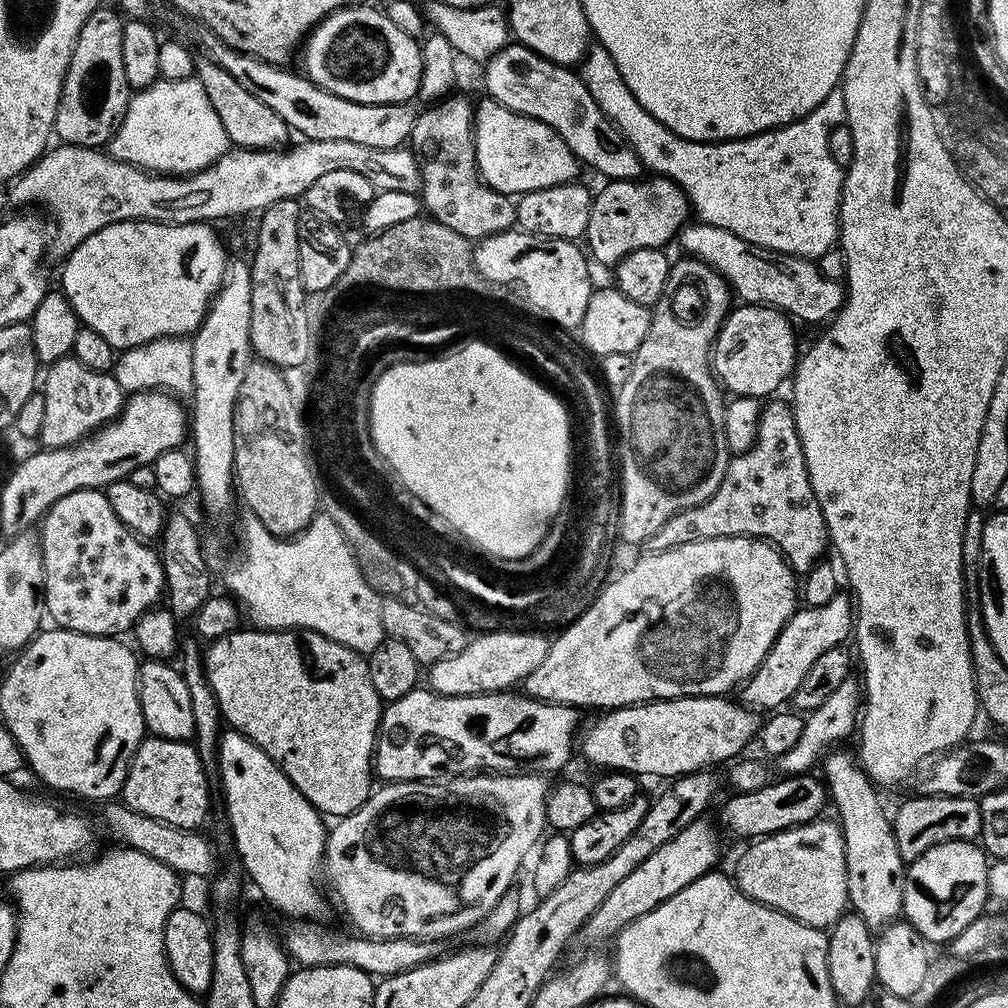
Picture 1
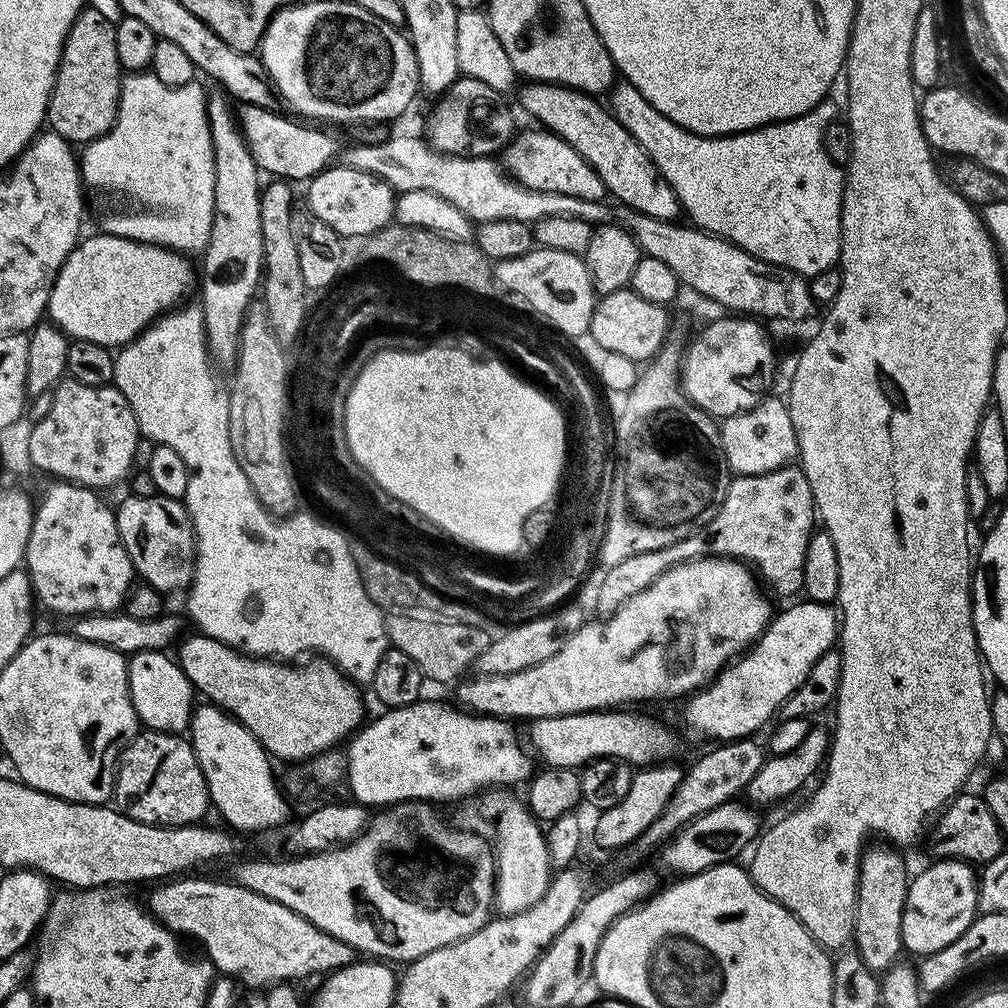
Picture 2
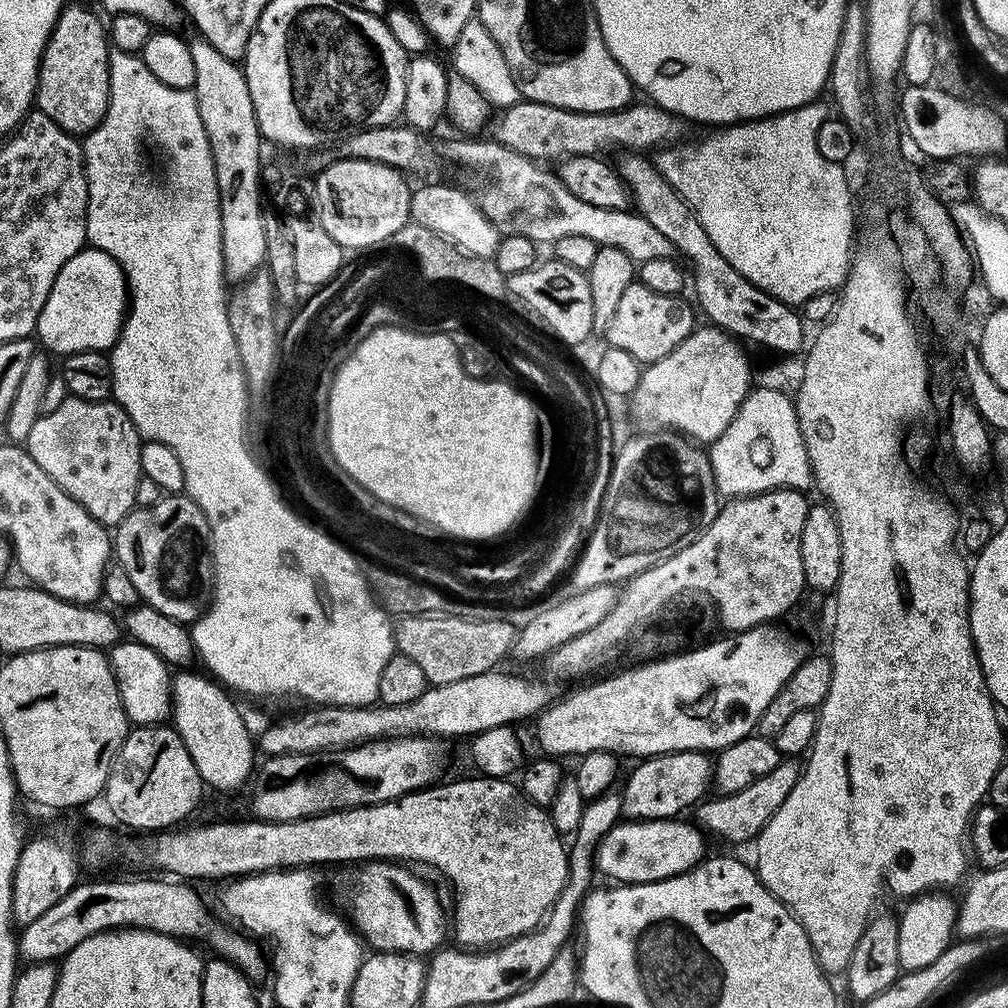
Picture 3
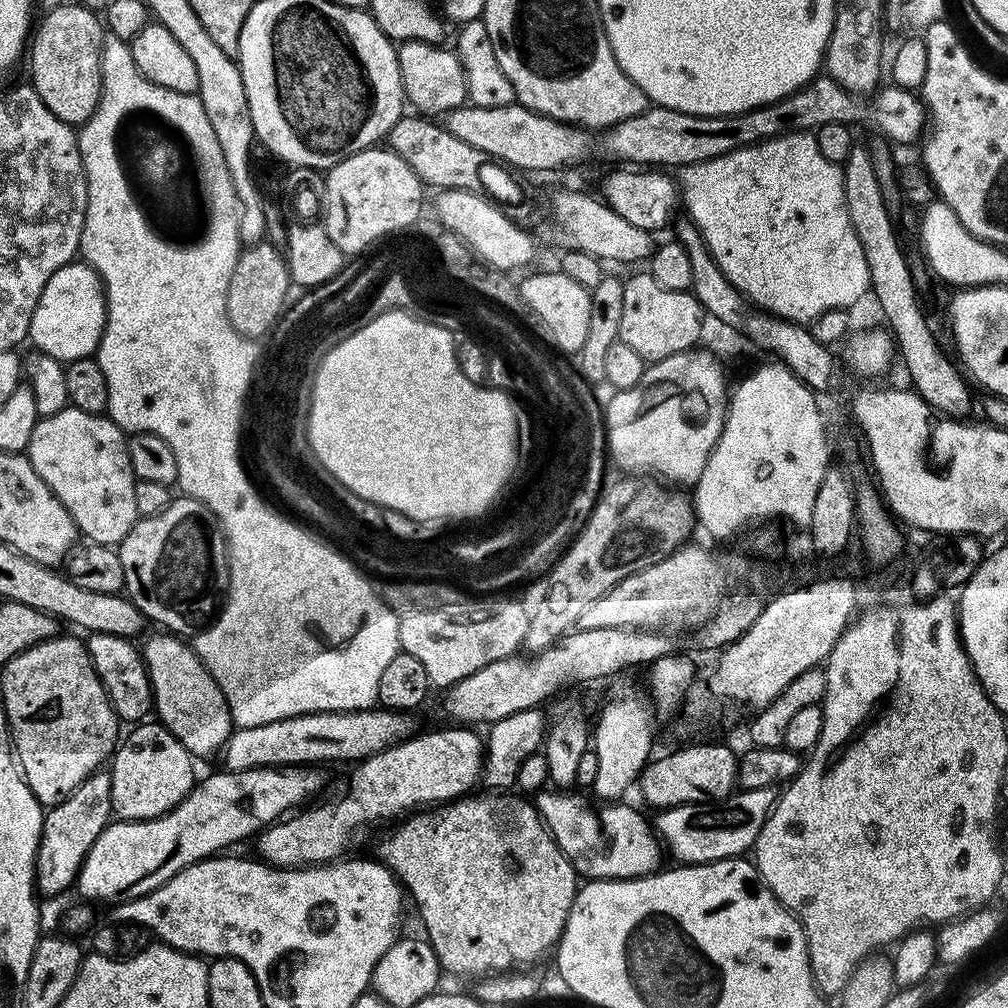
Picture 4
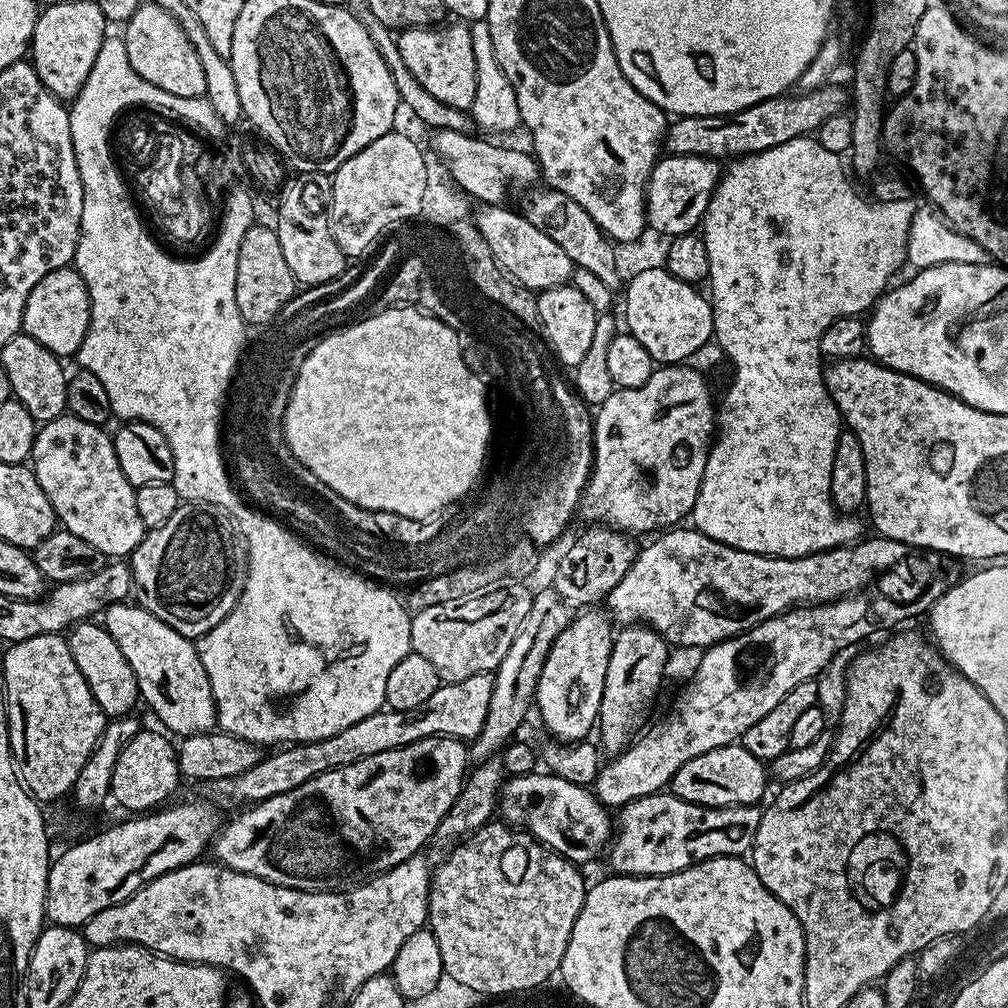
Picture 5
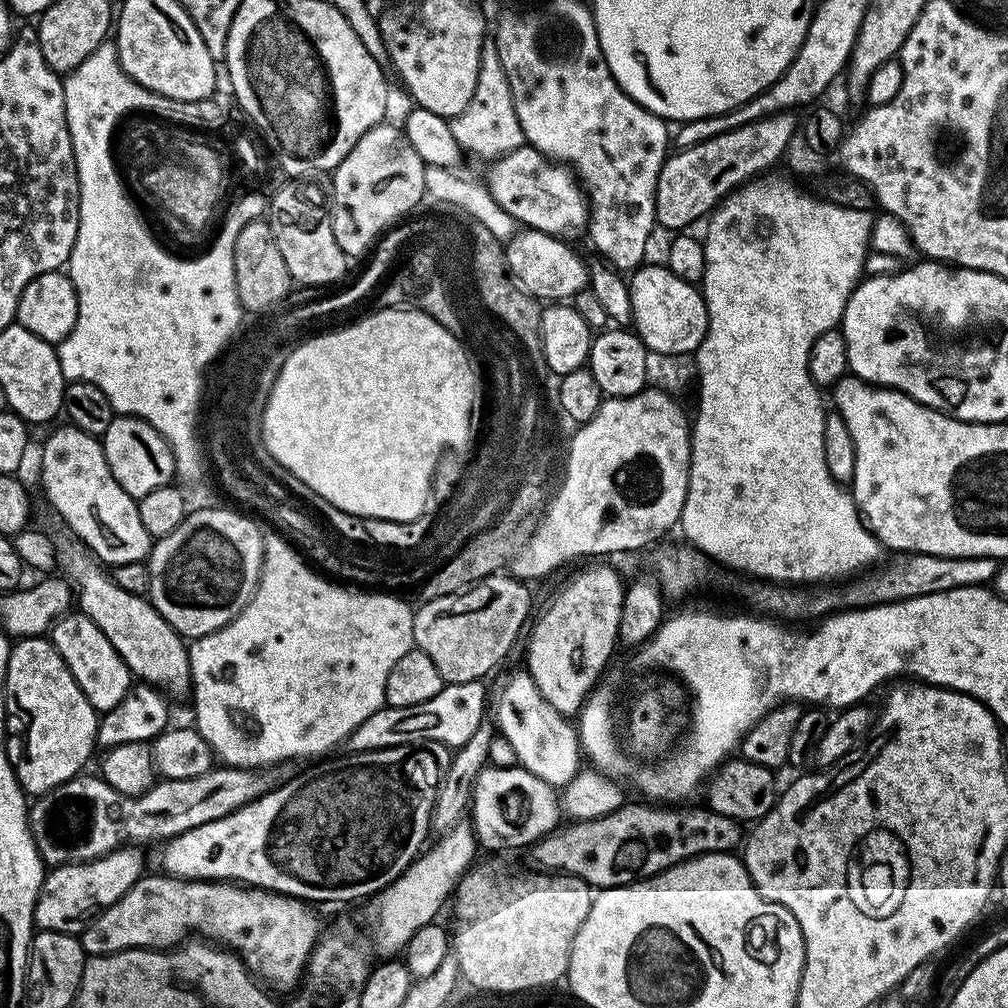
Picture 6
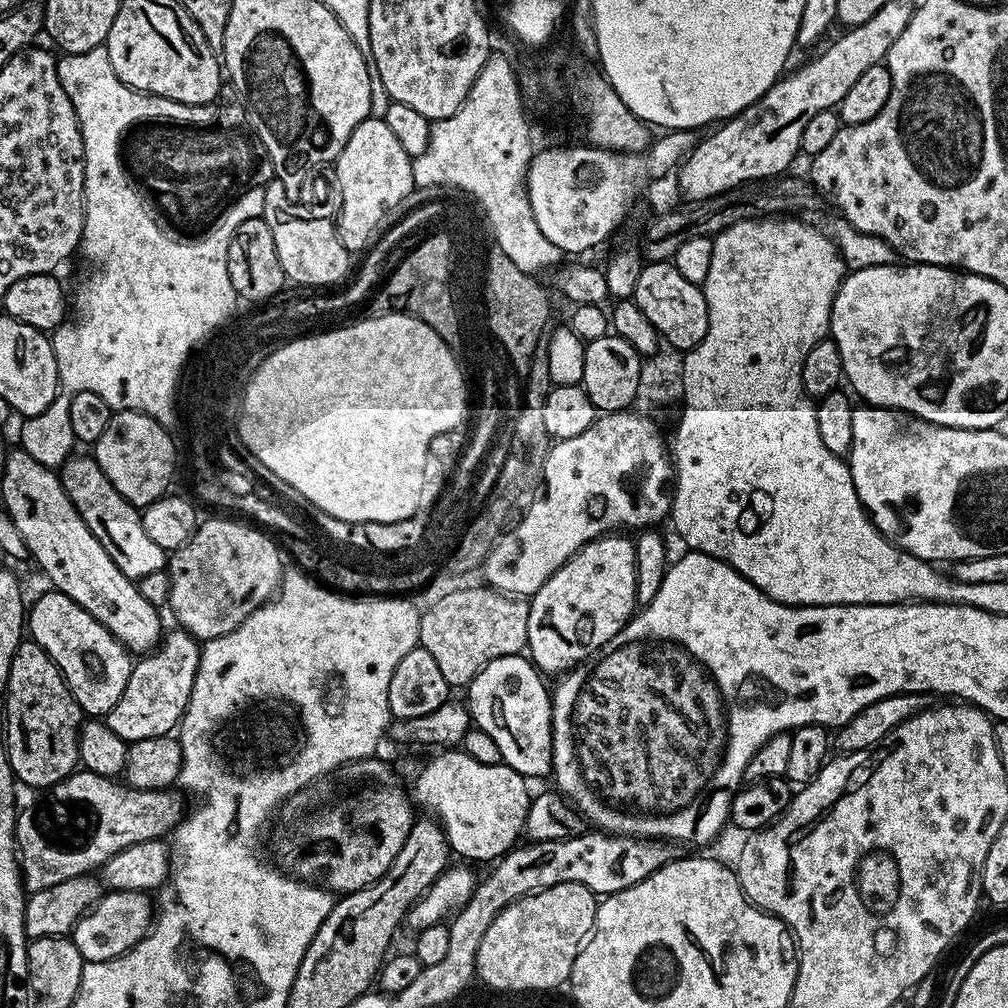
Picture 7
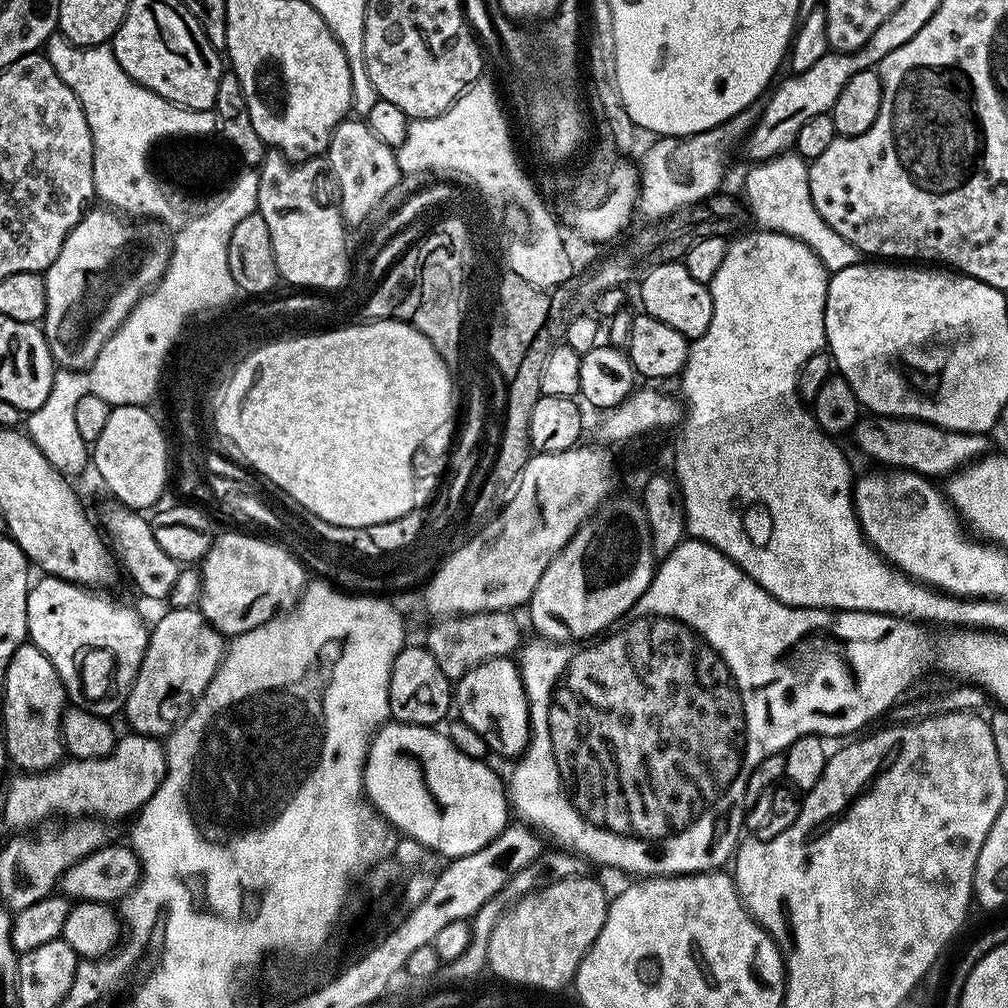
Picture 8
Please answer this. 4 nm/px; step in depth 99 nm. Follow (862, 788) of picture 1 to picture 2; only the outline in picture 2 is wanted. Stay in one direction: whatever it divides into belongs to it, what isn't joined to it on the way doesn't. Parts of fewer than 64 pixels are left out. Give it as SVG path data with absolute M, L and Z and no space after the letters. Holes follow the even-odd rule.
M880 846L884 848L869 847L867 851L860 857L860 873L858 874L858 882L856 883L856 917L854 918L854 926L852 927L852 935L854 937L854 951L860 956L862 962L875 974L883 974L897 963L902 956L902 914L904 913L904 903L908 897L908 886L910 883L910 871L904 865L904 860L899 856L897 849L892 846Z

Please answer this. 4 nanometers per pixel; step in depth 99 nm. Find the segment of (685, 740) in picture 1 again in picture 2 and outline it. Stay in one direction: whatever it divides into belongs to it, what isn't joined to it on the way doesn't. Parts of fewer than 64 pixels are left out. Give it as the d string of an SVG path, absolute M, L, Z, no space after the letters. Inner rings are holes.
M597 710L571 712L565 716L538 718L527 725L531 751L541 756L547 767L579 770L592 760L611 758L625 760L633 766L648 766L653 762L668 762L676 752L676 736L664 724L639 716L632 710Z

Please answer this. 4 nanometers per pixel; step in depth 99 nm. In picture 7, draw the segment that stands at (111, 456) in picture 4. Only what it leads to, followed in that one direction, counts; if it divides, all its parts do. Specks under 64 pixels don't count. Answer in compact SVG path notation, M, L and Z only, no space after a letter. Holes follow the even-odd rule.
M91 455L72 456L65 462L64 469L62 468L63 464L58 475L70 502L74 502L78 514L82 514L82 522L90 526L90 534L94 534L94 538L102 542L114 566L118 566L118 570L122 570L122 574L126 574L126 578L134 582L146 578L146 574L165 571L164 548L155 542L150 542L146 530L142 530L142 518L136 505L122 498L118 490L114 490L110 478L106 478L106 474L98 466L96 459Z

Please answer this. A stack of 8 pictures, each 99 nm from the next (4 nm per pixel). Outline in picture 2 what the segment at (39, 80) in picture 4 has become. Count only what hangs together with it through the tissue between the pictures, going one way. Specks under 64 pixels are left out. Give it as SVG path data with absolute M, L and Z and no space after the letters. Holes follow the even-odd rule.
M92 6L76 15L64 39L56 81L50 94L46 124L51 131L62 134L69 144L83 146L98 139L112 128L120 105L122 69L114 42L116 26L113 17Z

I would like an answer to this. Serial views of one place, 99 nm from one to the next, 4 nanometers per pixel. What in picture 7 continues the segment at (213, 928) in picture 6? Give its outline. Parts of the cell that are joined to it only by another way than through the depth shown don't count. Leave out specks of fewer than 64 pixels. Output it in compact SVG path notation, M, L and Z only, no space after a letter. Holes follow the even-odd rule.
M105 891L91 912L81 916L72 928L70 939L78 946L85 962L97 964L113 960L131 950L142 937L147 936L154 923L154 900L147 892Z

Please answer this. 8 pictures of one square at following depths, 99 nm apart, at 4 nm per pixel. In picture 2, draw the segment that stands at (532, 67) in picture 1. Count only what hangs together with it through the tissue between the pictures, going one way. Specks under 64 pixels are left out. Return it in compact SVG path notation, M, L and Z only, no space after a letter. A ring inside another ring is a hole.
M528 82L523 85L525 88L520 92L520 104L537 120L537 125L543 126L547 131L553 132L555 136L560 136L602 178L604 191L609 197L624 203L625 209L641 212L650 218L659 220L679 221L682 216L680 199L674 194L674 190L662 178L658 166L638 146L638 142L618 122L607 107L599 104L595 95L579 92L573 88L564 88L561 84L537 84Z

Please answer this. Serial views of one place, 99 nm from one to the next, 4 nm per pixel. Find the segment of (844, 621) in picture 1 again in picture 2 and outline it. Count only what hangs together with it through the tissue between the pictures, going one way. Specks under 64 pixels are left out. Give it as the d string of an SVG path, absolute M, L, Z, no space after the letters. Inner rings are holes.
M807 598L801 601L785 612L777 611L751 648L723 668L711 684L683 701L684 724L694 735L709 736L712 742L755 737L755 732L779 713L780 704L806 682L814 662L833 651L838 640L837 609Z

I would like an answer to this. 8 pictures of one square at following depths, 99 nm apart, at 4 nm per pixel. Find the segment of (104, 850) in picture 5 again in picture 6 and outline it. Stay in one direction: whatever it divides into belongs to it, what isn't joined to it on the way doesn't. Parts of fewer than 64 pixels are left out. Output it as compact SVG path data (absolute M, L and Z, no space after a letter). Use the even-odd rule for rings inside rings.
M129 846L114 850L110 854L90 862L63 864L57 868L52 868L45 875L40 887L40 893L36 899L34 914L32 915L33 925L42 932L71 932L73 934L83 932L86 927L86 918L109 908L114 902L118 902L122 898L122 894L126 894L126 890L130 890L130 886L134 886L134 882L145 875L144 852L143 847Z

